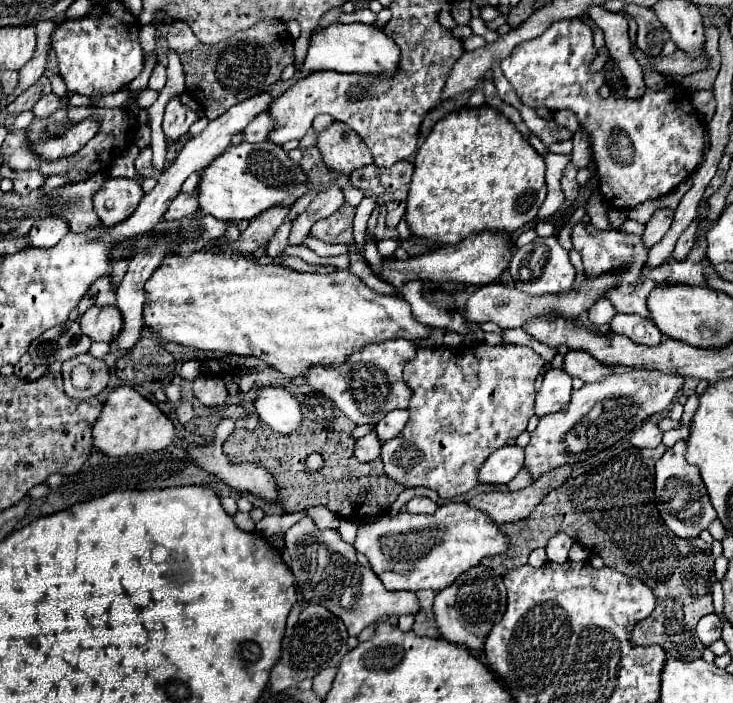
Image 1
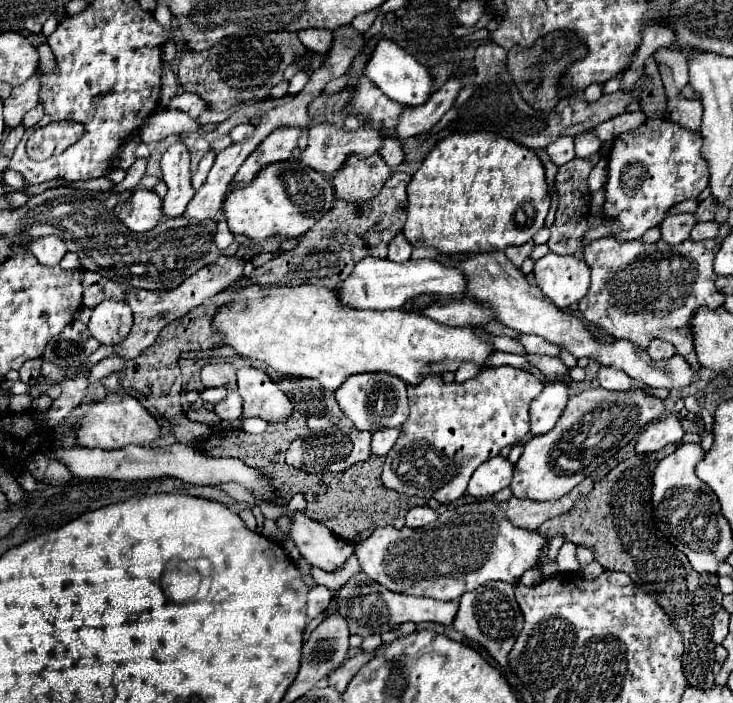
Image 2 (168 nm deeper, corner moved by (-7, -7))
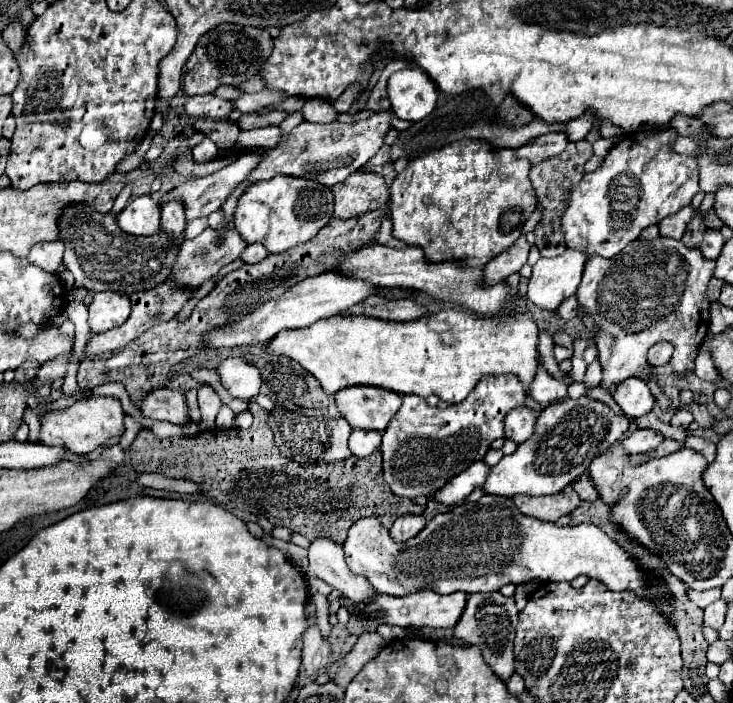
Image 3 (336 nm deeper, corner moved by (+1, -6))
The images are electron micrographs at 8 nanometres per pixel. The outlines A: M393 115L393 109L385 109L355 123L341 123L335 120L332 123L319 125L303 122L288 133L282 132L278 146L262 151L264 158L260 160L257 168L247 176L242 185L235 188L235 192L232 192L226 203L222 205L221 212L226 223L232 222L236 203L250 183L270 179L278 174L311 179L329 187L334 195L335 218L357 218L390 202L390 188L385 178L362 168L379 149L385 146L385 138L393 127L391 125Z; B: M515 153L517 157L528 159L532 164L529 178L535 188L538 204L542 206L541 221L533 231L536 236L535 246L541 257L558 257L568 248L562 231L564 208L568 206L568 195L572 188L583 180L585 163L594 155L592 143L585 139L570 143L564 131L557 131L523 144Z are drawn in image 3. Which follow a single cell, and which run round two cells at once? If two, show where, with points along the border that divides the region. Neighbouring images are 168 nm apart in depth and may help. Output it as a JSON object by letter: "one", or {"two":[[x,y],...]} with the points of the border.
{"A":{"two":[[361,169],[357,169],[340,182],[329,187]]},"B":{"two":[[570,145],[559,154],[532,165]]}}

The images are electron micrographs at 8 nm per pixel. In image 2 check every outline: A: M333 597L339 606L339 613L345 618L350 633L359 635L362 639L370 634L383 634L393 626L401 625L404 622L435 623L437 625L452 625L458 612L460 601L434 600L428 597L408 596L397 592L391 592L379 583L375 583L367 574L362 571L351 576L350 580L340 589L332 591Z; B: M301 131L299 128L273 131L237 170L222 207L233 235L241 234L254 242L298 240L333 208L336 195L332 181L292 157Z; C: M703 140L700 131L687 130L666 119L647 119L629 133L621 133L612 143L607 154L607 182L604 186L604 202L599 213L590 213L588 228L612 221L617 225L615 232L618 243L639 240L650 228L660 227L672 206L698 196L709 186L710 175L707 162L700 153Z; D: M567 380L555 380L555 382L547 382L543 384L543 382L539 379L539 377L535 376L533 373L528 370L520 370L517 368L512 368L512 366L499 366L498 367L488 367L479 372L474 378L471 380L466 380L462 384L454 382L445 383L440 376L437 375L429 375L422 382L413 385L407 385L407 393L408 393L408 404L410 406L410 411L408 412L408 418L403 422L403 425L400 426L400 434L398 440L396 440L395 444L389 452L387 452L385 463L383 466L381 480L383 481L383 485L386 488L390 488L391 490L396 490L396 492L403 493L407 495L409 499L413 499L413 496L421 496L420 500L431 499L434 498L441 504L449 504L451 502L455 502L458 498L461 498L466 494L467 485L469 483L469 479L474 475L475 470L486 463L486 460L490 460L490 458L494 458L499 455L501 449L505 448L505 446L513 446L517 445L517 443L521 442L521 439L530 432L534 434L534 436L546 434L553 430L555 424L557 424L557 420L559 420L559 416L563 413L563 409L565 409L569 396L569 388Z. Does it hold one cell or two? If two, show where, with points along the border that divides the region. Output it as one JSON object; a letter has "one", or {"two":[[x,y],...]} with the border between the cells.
{"A":"one","B":{"two":[[292,158],[267,165],[250,182],[242,186],[236,186],[228,193]]},"C":"one","D":{"two":[[546,384],[529,404],[529,431]]}}

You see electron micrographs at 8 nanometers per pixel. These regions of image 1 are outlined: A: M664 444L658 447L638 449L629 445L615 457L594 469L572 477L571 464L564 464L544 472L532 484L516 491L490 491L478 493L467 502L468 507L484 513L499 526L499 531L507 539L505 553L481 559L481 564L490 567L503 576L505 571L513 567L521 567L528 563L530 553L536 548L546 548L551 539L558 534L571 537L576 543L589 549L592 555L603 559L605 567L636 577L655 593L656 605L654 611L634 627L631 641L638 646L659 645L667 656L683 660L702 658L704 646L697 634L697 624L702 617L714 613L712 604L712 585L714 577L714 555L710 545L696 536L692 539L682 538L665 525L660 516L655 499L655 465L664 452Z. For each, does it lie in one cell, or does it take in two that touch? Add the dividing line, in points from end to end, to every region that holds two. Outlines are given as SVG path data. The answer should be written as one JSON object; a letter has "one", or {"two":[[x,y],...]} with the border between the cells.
{"A":{"two":[[570,475],[563,483],[550,490],[527,516],[517,520],[502,522],[498,525]]}}

